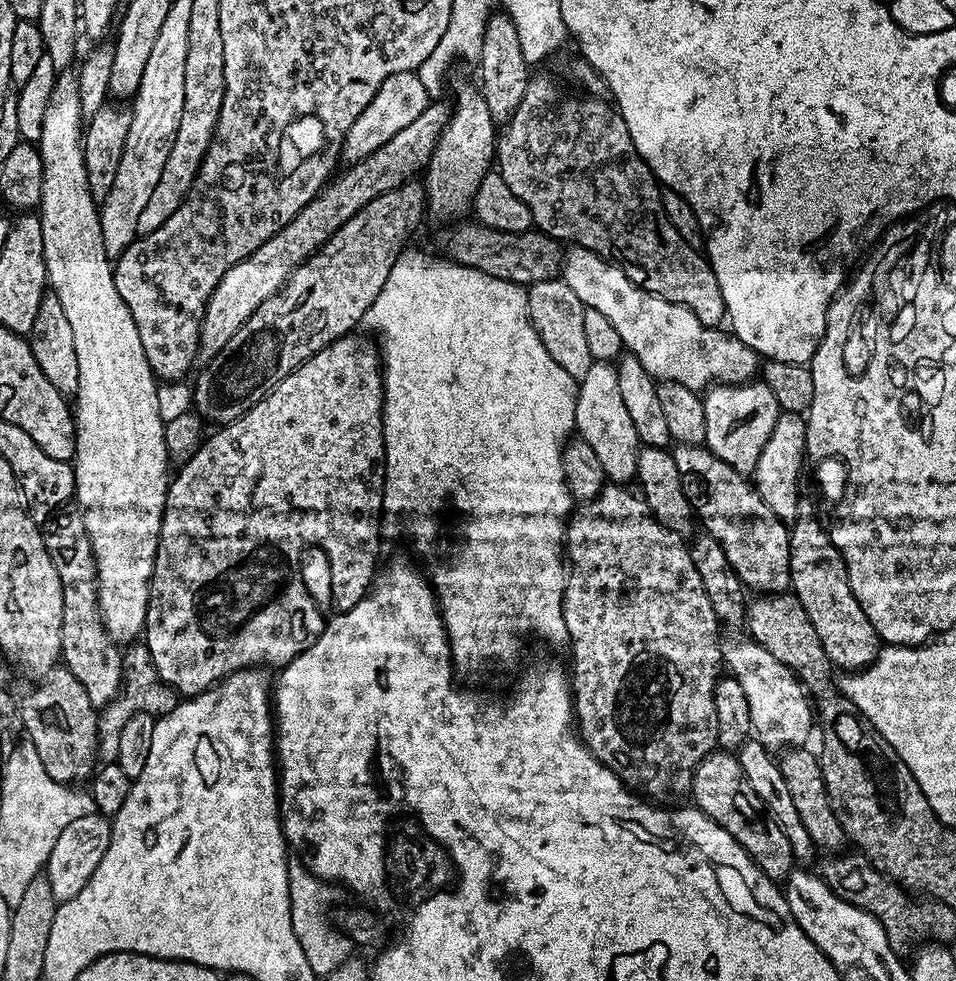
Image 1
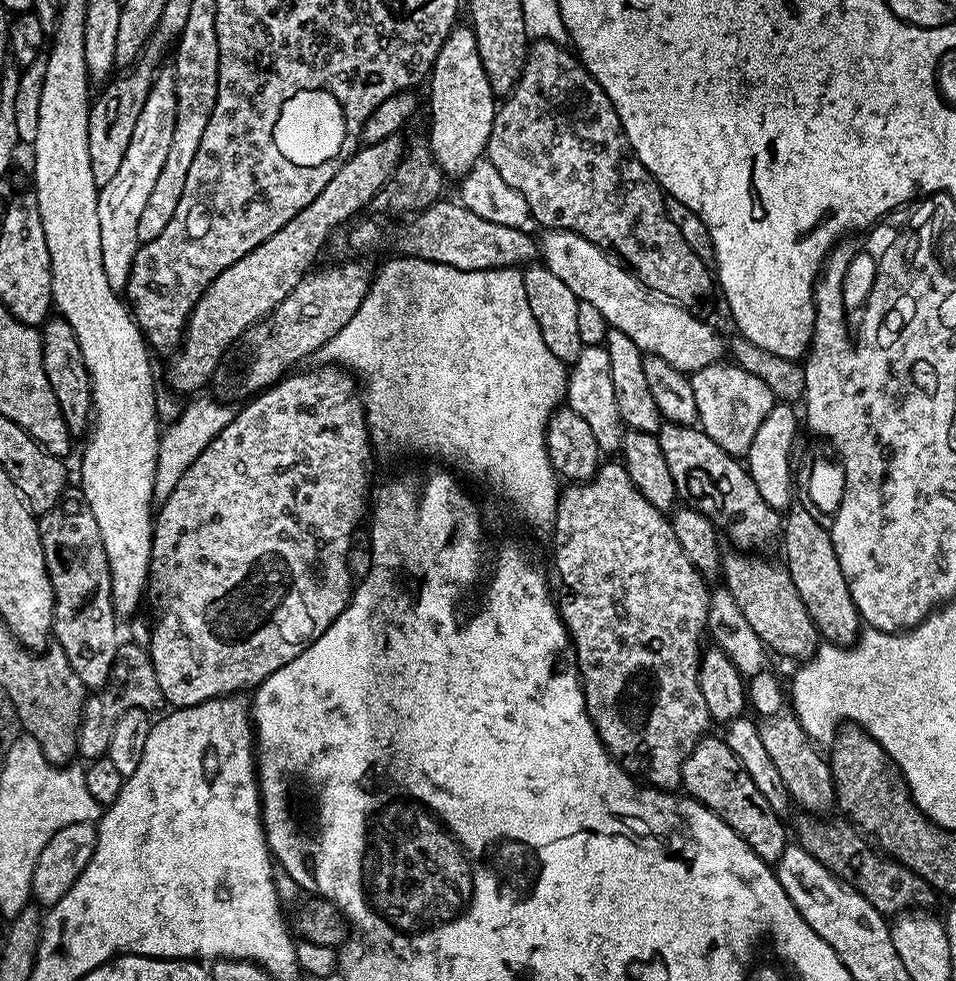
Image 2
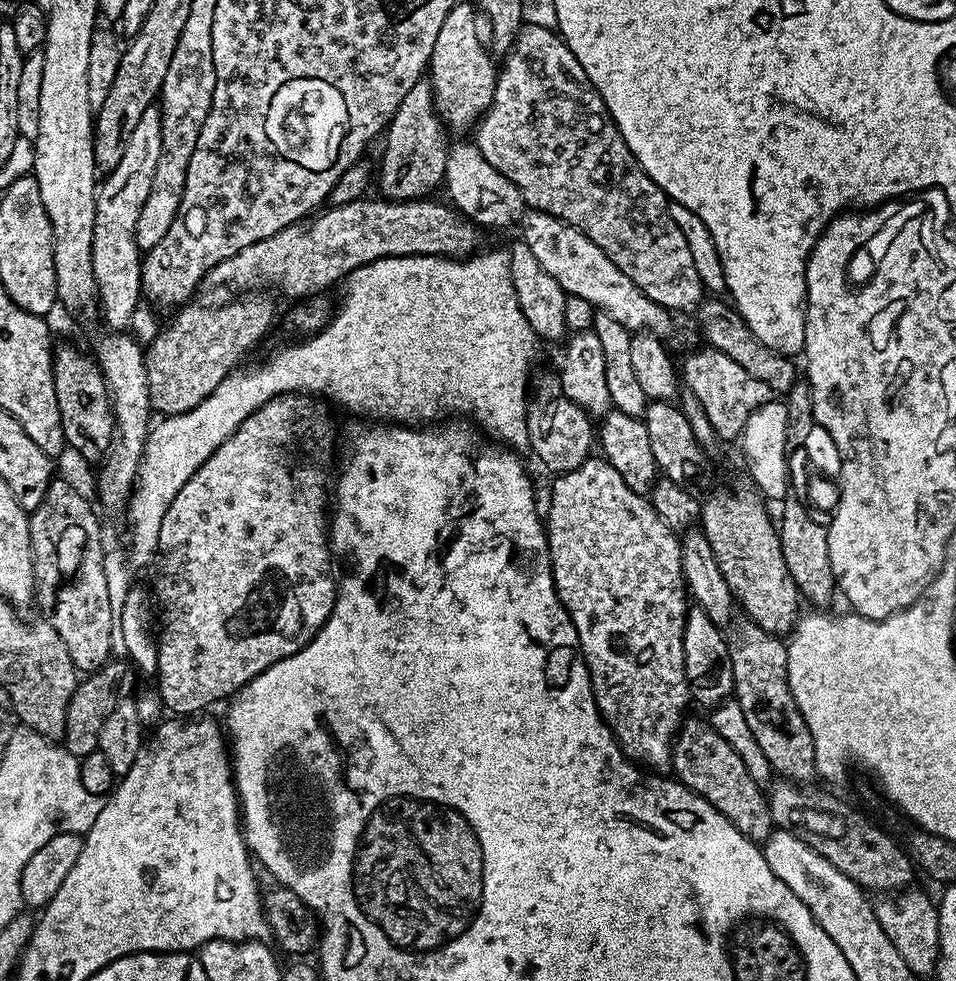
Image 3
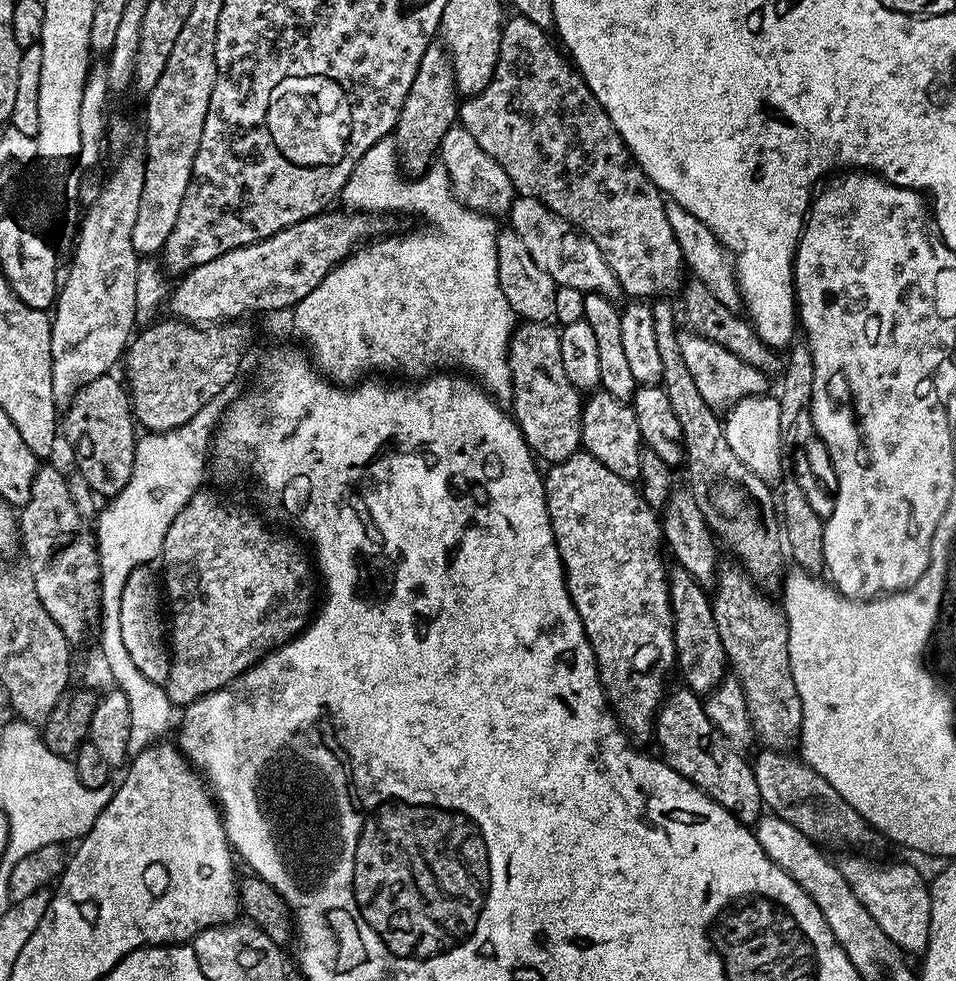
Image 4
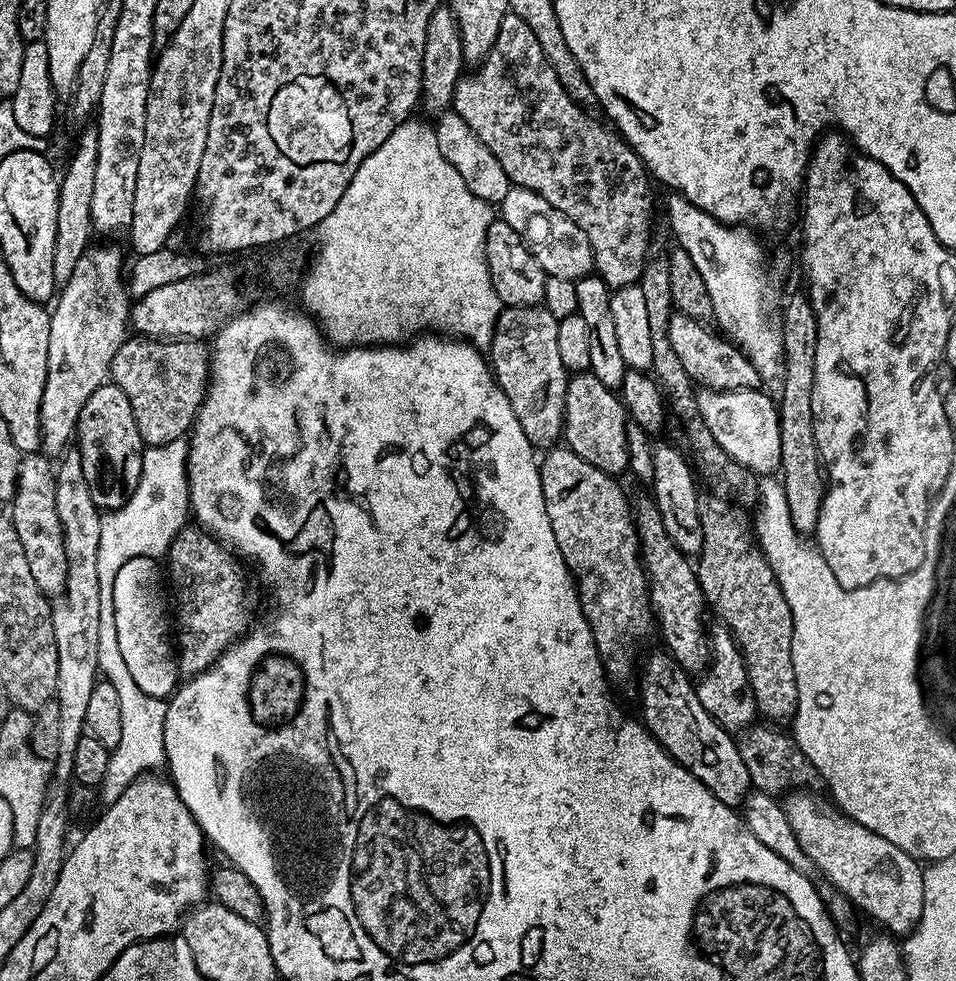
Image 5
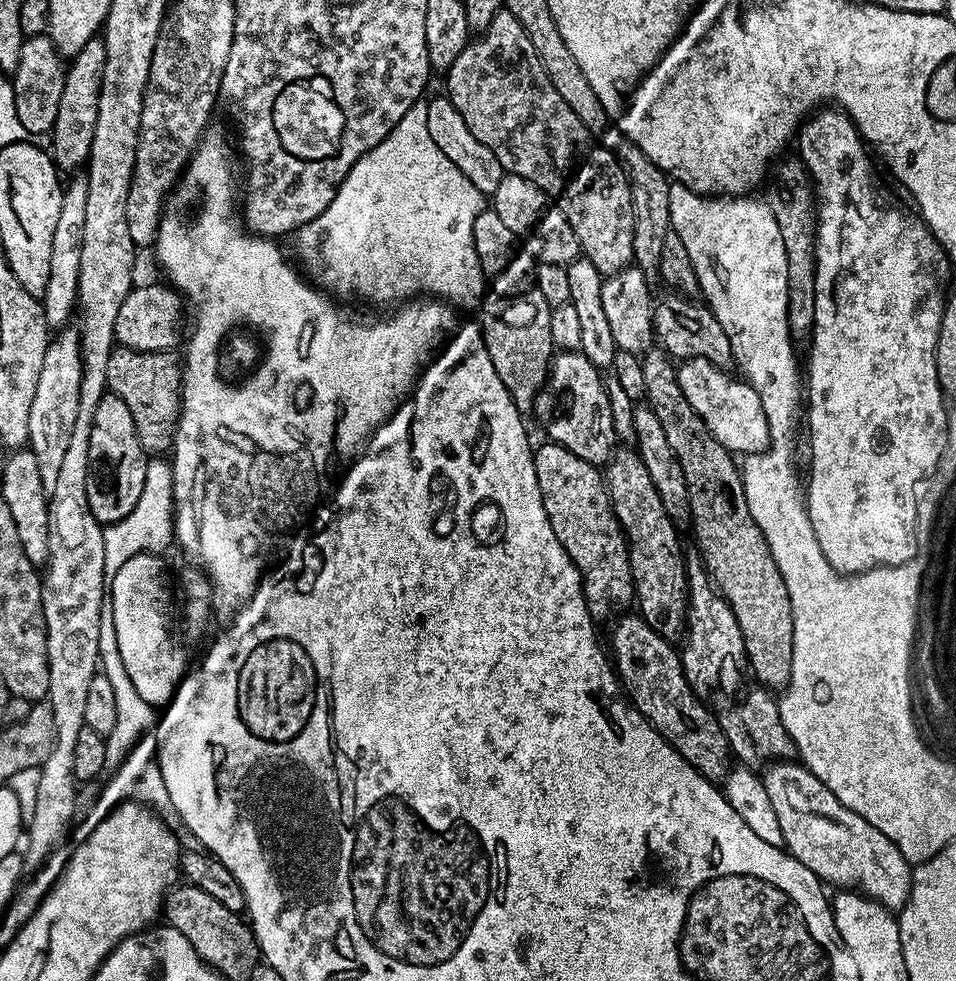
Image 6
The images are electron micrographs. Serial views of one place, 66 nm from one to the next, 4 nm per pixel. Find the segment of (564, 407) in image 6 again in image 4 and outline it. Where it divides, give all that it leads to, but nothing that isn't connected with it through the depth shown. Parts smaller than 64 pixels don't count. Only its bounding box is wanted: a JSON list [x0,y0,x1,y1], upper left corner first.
[580,390,642,482]

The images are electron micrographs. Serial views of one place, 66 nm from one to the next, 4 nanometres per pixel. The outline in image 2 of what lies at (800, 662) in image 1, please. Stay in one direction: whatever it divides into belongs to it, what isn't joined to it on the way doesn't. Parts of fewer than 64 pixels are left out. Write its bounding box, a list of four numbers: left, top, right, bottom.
[722,550,822,662]

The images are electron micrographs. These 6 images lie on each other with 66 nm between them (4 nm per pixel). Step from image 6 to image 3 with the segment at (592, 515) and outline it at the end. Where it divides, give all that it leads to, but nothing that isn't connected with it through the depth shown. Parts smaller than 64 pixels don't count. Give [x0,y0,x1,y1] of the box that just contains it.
[546,458,690,770]

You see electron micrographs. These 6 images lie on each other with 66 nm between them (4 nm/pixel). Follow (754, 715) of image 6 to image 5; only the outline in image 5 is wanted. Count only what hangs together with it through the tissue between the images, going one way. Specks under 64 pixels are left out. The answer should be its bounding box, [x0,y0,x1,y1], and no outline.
[738,722,821,797]

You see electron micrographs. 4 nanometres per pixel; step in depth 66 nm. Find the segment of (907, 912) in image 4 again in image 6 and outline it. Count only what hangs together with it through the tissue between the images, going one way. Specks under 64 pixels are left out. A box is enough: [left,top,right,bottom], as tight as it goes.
[762,763,913,909]

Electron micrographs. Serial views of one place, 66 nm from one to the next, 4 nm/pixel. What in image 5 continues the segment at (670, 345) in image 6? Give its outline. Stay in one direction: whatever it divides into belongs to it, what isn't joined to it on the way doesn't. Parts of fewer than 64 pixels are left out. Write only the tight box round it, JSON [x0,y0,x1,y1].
[670,312,762,392]

